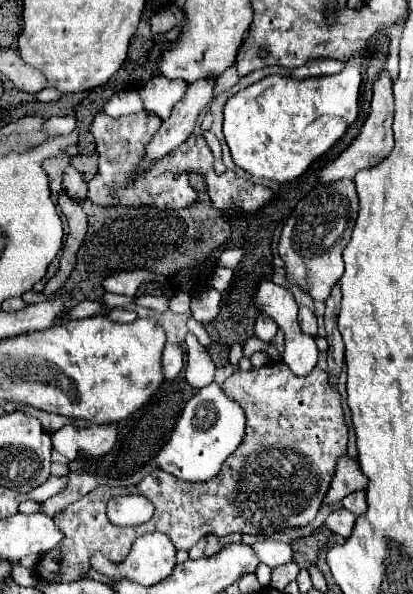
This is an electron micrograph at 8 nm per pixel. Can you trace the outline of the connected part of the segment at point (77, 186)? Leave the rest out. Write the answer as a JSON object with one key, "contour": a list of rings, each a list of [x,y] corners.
{"contour":[[[68,165],[64,169],[64,181],[62,181],[62,185],[64,185],[64,191],[66,191],[68,197],[72,197],[76,201],[86,199],[86,183],[82,181],[80,173],[72,165]]]}

